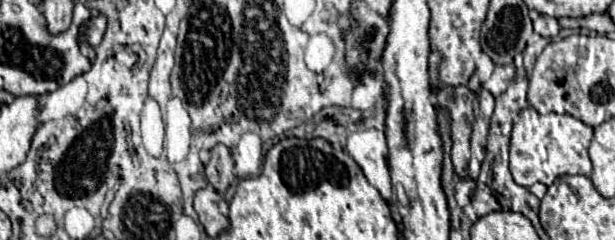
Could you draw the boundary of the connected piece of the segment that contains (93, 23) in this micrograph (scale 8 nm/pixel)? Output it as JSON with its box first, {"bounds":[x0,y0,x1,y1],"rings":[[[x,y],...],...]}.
{"bounds":[79,16,107,46],"rings":[[[97,16],[97,18],[91,18],[87,20],[87,36],[85,38],[79,38],[81,46],[85,44],[91,44],[91,46],[97,46],[105,34],[105,26],[107,26],[107,18],[103,16]]]}

